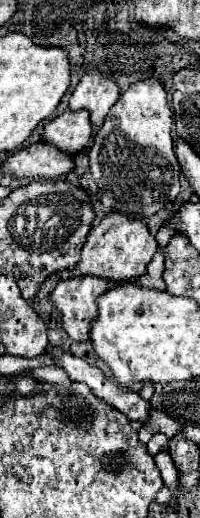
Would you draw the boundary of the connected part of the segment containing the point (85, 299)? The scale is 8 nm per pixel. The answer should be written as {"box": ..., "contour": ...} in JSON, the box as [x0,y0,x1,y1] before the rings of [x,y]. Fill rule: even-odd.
{"box":[48,276,112,340],"contour":[[[96,276],[62,278],[48,296],[48,302],[62,316],[62,328],[72,340],[88,340],[90,320],[96,316],[94,300],[104,294],[112,284]]]}

